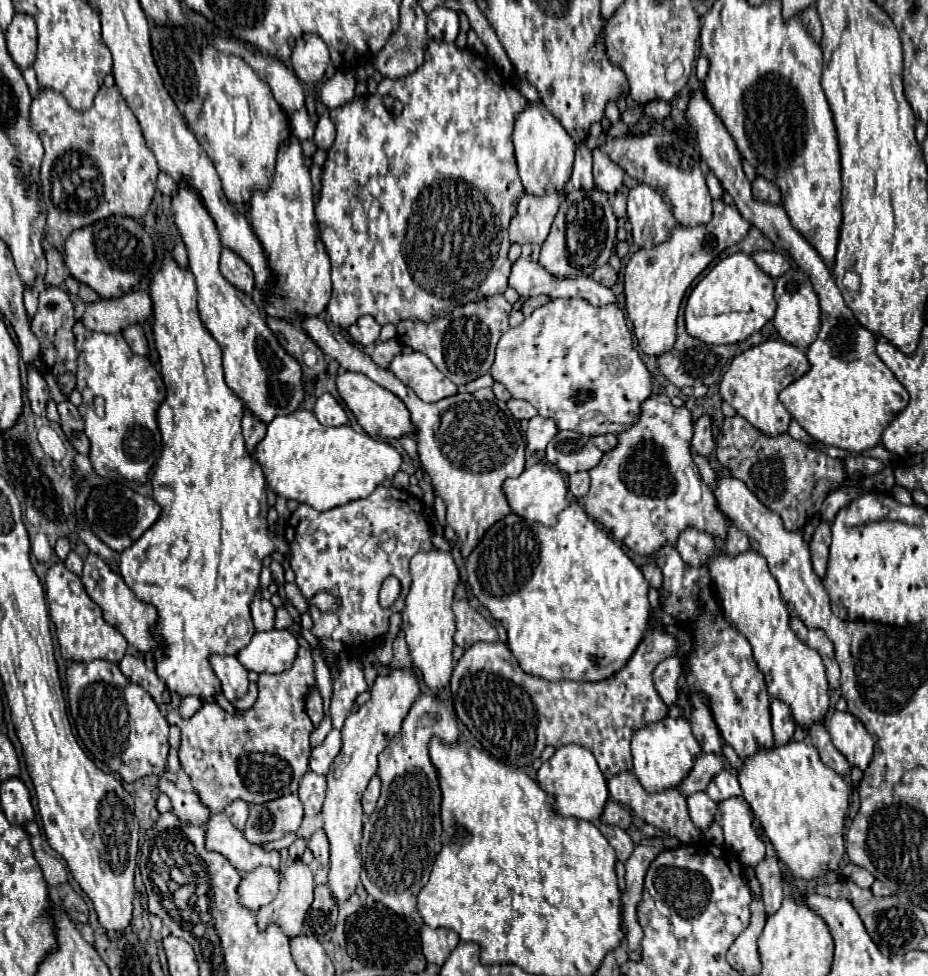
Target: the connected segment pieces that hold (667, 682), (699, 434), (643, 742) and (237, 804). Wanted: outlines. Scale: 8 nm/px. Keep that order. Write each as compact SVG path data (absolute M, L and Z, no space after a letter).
M671 656L667 660L663 660L655 672L653 672L653 684L657 694L661 696L661 700L665 702L665 706L673 706L677 700L677 680L681 676L681 658L679 656Z
M703 414L701 418L697 418L695 422L695 434L693 434L693 450L703 454L703 456L709 456L713 450L715 450L715 440L713 440L713 432L711 432L711 416Z
M665 716L663 720L635 732L631 742L631 754L635 762L633 772L639 784L649 792L663 792L669 788L677 788L683 782L683 778L691 772L697 756L701 754L701 746L695 740L691 726L685 718Z
M235 800L235 802L231 802L231 804L227 806L227 810L225 810L225 814L227 814L229 820L231 820L231 824L233 824L237 830L243 830L243 828L245 828L245 822L247 822L247 808L249 808L247 802Z

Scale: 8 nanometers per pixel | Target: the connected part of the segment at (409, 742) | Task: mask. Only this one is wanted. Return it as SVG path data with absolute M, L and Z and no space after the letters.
M435 694L419 696L403 720L401 732L379 754L381 796L377 808L363 822L363 876L365 890L389 910L409 916L417 910L417 894L427 884L431 868L441 852L441 788L437 768L429 758L431 738L453 744L459 726L453 712Z

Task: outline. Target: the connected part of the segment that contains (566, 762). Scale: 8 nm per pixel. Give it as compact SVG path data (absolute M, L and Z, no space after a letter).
M567 744L555 750L555 754L537 770L537 784L553 796L553 812L559 816L575 816L583 820L597 820L609 798L607 782L595 762L595 756L577 744Z

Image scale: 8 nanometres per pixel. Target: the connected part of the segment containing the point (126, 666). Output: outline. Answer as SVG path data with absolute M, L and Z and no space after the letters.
M127 652L123 656L123 660L119 662L121 672L135 684L143 686L157 704L169 704L171 702L171 694L167 690L167 686L159 680L159 676L155 674L153 668L149 668L145 664L145 660L141 660L139 656L135 656L133 652Z

